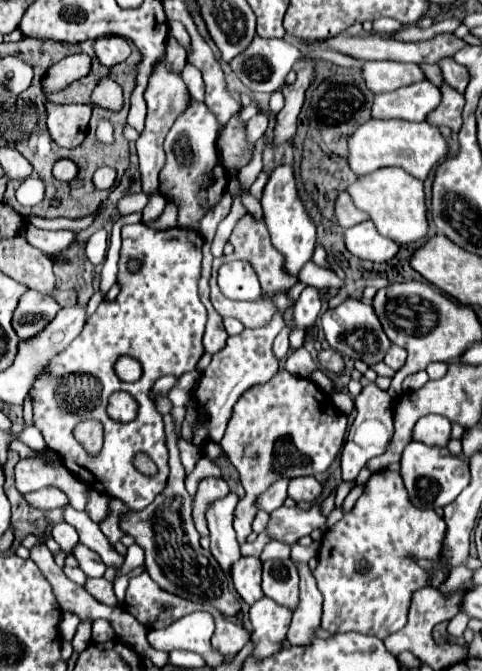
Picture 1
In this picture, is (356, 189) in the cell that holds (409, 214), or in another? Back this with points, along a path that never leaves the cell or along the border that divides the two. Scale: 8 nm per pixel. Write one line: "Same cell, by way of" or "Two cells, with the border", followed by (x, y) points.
Same cell, by way of (381, 205)

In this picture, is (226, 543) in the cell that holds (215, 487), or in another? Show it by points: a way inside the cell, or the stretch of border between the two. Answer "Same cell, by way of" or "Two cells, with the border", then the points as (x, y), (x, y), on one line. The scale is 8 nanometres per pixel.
Two cells, with the border (209, 536), (210, 533), (205, 517), (206, 510), (208, 510), (212, 502), (225, 498), (230, 492)

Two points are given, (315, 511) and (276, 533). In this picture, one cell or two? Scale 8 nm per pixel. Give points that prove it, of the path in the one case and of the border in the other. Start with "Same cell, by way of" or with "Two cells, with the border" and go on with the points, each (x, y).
Same cell, by way of (296, 522)

